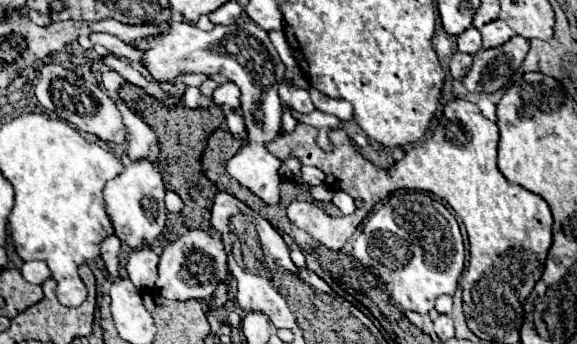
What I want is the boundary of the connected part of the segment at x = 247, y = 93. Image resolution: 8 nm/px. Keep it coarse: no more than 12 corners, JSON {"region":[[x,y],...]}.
{"region":[[191,22],[135,44],[155,80],[221,74],[247,138],[227,172],[279,202],[285,66],[255,22]]}

